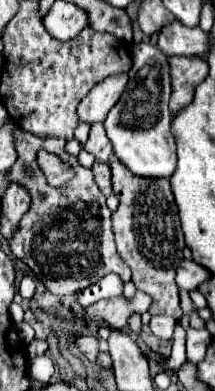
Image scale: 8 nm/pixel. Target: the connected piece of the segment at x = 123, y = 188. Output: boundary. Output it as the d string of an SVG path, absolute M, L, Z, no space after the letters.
M115 155L109 161L113 193L119 197L119 209L113 213L113 233L117 241L117 251L123 253L123 261L133 271L133 283L137 289L153 297L151 315L171 315L181 317L179 289L175 283L175 269L183 259L183 231L177 215L177 205L169 179L151 179L133 175Z

